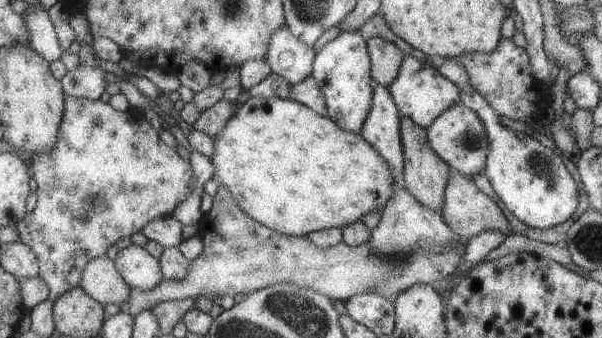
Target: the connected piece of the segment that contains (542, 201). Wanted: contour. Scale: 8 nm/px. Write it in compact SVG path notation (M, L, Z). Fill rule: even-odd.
M443 58L442 63L435 65L435 68L442 77L453 81L460 89L460 103L474 111L480 118L488 139L488 155L483 174L506 209L528 227L540 230L554 227L570 219L578 205L576 199L578 193L576 184L562 159L536 139L522 132L512 132L502 127L498 122L499 115L492 111L492 107L484 101L484 97L468 83L468 75L464 73L464 67L456 63L454 58Z

